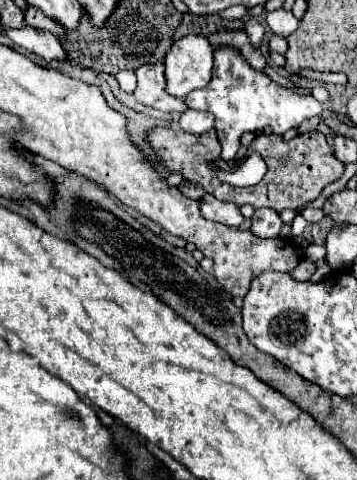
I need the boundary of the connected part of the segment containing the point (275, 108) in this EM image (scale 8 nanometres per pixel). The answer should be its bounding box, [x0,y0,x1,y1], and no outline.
[186,45,332,161]

